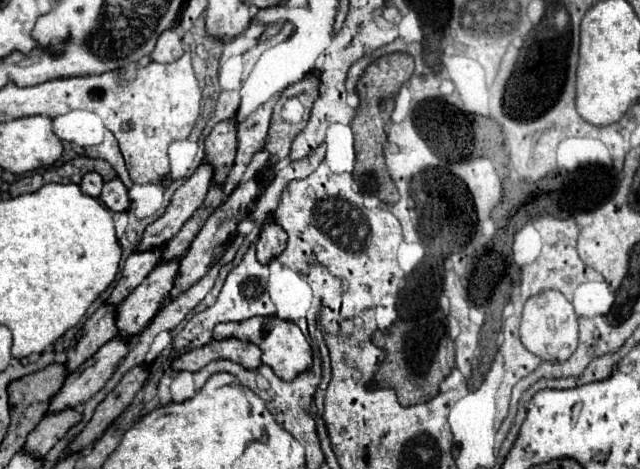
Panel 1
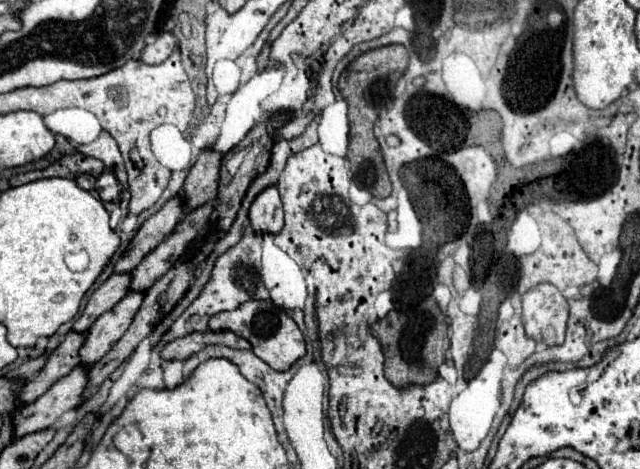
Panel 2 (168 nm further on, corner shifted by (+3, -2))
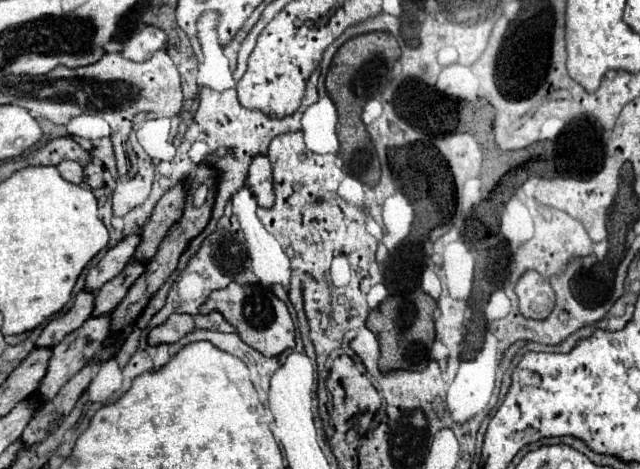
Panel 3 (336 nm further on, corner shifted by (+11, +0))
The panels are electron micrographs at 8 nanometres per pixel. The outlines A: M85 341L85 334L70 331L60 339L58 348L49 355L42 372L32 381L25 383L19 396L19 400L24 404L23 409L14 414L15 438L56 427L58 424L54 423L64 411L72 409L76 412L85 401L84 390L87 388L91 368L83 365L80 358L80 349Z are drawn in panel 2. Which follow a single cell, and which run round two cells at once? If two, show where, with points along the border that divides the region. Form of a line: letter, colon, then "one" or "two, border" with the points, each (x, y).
A: two, border (81, 364), (72, 368), (33, 401), (24, 405)

